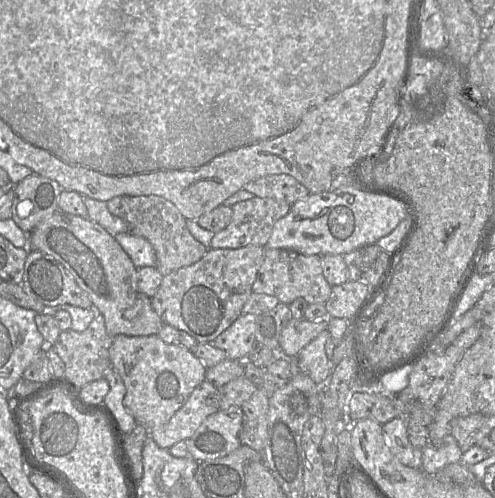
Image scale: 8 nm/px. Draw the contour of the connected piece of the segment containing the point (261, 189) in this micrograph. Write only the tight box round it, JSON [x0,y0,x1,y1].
[243,174,310,204]

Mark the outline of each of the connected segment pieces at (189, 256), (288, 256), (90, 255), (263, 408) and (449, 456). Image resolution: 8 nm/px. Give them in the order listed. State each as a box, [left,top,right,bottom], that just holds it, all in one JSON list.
[[107,195,208,275],[252,246,332,305],[27,210,164,337],[239,389,269,452],[422,434,462,475]]

